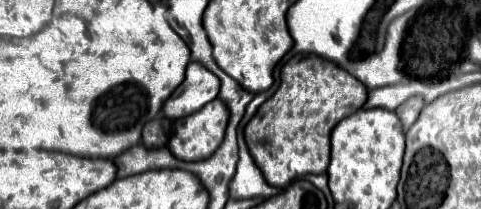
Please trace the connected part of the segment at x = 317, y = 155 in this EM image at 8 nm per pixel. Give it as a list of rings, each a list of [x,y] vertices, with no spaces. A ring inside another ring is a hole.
[[[313,54],[289,60],[281,68],[277,92],[259,106],[243,134],[251,158],[267,184],[285,188],[305,174],[323,174],[329,166],[329,136],[333,126],[365,104],[367,88],[337,64]]]

